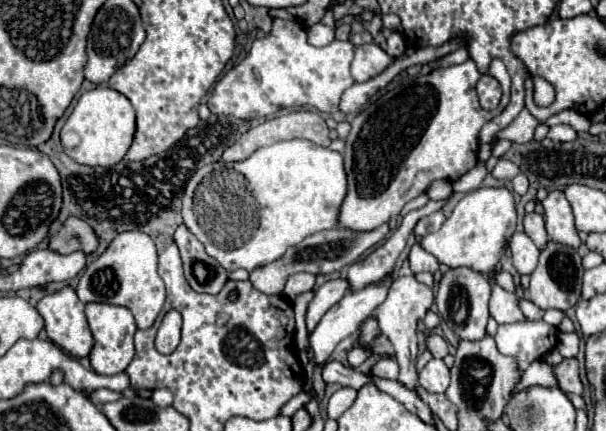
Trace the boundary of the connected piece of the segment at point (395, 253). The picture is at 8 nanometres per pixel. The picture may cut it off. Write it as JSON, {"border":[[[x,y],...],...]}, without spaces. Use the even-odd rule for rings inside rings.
{"border":[[[440,200],[440,202],[428,202],[424,208],[408,212],[402,218],[402,224],[392,232],[392,236],[380,248],[376,248],[372,254],[368,254],[366,258],[362,258],[360,262],[352,264],[350,270],[348,270],[348,276],[346,276],[346,280],[350,284],[350,290],[356,292],[356,290],[362,290],[364,286],[374,286],[374,284],[384,282],[384,278],[394,272],[396,260],[398,260],[400,252],[404,250],[406,240],[412,234],[416,222],[420,218],[430,216],[432,212],[440,210],[442,204],[444,204],[444,200]]]}

